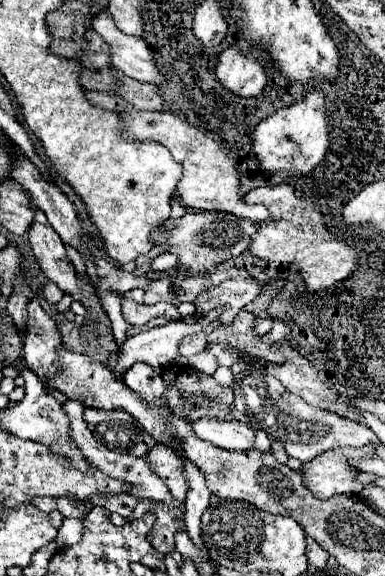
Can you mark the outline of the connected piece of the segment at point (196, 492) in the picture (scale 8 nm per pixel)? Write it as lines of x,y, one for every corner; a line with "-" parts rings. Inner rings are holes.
171,442
169,446
171,446
171,450
183,460
183,476
185,476
187,486
189,486
187,498
185,498
185,508
187,508
187,512
185,512
185,526
187,526
189,538
193,540
193,544
199,546
201,556
203,556
205,560
209,560
207,550
205,550
203,544
201,544
201,514
203,514
203,512
207,510
207,506
209,506
211,492
209,492
209,488
207,488
207,484
205,484
205,476
201,474
201,470
195,468
195,464
193,464
179,448
175,448
173,442

